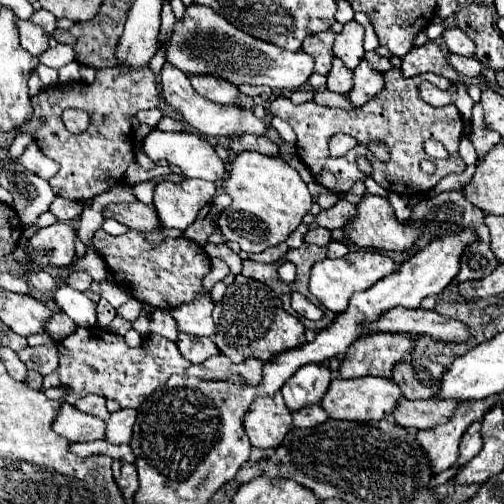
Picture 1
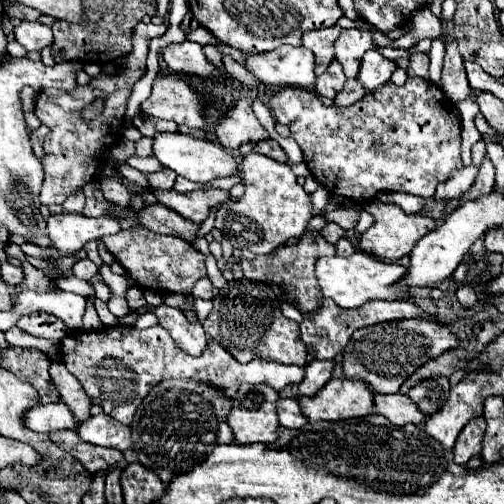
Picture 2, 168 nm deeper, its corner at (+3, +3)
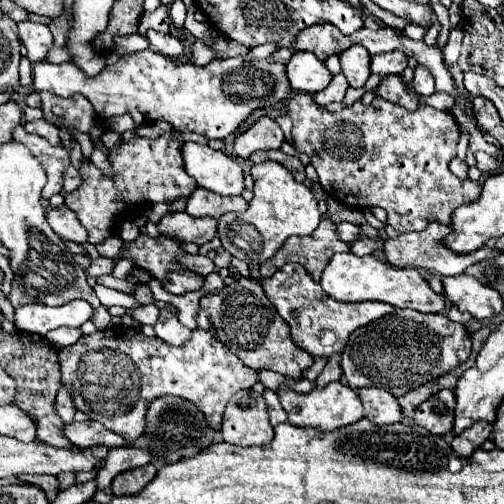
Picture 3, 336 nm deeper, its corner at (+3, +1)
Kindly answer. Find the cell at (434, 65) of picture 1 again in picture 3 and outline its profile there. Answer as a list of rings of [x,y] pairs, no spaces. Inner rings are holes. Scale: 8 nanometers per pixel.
[[[418,65],[418,67],[414,69],[412,89],[414,89],[418,95],[432,95],[432,93],[434,93],[434,77],[432,77],[432,73],[430,73],[424,65]]]

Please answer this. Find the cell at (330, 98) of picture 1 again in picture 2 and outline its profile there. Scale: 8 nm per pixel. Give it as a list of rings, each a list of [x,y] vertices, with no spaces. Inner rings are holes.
[[[352,79],[352,81],[346,83],[344,91],[334,97],[334,105],[336,105],[336,107],[350,107],[350,105],[354,105],[356,101],[360,101],[364,95],[366,95],[366,91],[360,87],[360,83],[358,83],[356,79]]]

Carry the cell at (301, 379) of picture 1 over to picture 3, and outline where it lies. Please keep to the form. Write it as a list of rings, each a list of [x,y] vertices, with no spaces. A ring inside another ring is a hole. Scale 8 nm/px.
[[[328,359],[328,363],[326,363],[326,367],[324,367],[324,371],[320,373],[320,377],[316,379],[316,385],[318,387],[324,387],[324,385],[328,385],[328,383],[332,383],[332,381],[338,381],[342,377],[342,367],[340,367],[340,363],[336,361],[336,359]]]

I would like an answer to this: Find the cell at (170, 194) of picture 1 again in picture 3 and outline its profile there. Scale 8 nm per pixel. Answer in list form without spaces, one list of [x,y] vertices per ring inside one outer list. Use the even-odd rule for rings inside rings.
[[[198,187],[192,197],[188,199],[186,203],[186,211],[192,215],[192,217],[222,217],[224,213],[228,211],[246,211],[248,209],[248,203],[244,201],[244,197],[236,195],[236,197],[220,197],[212,191],[206,191],[202,187]]]

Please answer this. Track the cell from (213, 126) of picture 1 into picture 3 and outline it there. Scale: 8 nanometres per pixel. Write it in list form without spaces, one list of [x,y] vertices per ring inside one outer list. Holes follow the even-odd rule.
[[[262,117],[246,133],[240,133],[234,139],[234,153],[238,157],[248,159],[258,149],[264,149],[264,151],[280,149],[282,141],[284,141],[284,133],[278,127],[278,123],[270,117]]]

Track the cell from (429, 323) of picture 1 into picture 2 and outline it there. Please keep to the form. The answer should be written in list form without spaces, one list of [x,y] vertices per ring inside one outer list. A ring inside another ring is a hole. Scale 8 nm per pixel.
[[[322,299],[322,305],[318,311],[304,315],[304,321],[300,323],[300,339],[314,347],[316,351],[316,359],[336,359],[342,349],[348,345],[352,333],[356,329],[368,327],[368,325],[376,325],[376,323],[384,323],[384,321],[396,321],[396,319],[412,319],[412,317],[420,317],[422,309],[412,303],[410,299],[398,299],[398,301],[368,301],[362,307],[356,309],[342,309],[336,303],[332,303],[330,299]]]

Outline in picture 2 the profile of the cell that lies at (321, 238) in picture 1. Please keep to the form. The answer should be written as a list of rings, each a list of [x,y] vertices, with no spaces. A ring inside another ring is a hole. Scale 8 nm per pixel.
[[[328,223],[322,231],[320,231],[320,235],[326,239],[326,241],[330,241],[330,243],[336,243],[342,235],[344,235],[344,231],[336,225],[336,223]]]

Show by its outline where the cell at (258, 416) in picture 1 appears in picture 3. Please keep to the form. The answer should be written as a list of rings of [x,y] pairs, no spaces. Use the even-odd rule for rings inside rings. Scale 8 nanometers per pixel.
[[[244,389],[232,395],[224,411],[222,437],[226,443],[240,447],[268,445],[274,431],[268,423],[268,411],[260,393]]]

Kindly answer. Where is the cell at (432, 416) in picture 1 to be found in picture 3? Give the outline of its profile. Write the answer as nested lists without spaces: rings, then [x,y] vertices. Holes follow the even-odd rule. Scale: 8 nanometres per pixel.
[[[362,387],[358,397],[364,405],[364,417],[376,425],[392,425],[404,421],[400,405],[392,393],[376,387]]]

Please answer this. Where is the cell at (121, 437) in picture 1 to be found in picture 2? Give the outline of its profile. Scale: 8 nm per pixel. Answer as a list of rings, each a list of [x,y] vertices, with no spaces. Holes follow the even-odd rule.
[[[106,413],[94,415],[88,421],[80,425],[78,431],[80,439],[92,445],[102,445],[102,447],[114,447],[120,451],[126,451],[132,447],[130,439],[130,427],[124,423],[118,423],[116,419],[108,417]]]

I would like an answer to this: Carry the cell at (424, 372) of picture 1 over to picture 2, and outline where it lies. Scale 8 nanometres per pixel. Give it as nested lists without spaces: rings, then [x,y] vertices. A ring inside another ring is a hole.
[[[440,375],[440,377],[430,377],[430,379],[422,379],[418,381],[410,391],[408,397],[420,407],[420,411],[424,411],[424,415],[432,415],[436,409],[440,409],[446,399],[448,399],[448,391],[450,391],[450,381],[448,377]]]

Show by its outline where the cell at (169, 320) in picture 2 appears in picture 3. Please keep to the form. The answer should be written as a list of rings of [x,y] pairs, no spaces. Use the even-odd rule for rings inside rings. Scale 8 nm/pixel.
[[[168,309],[160,311],[160,317],[158,317],[158,323],[154,329],[156,329],[156,337],[170,345],[182,345],[192,335],[192,331],[188,327],[184,327],[178,321],[178,317],[174,313],[170,313]]]

